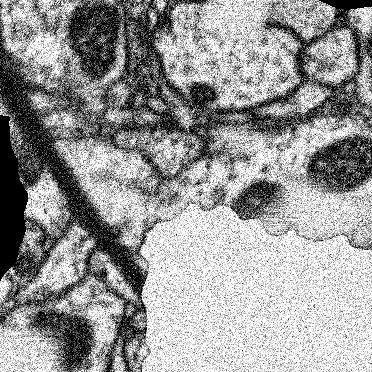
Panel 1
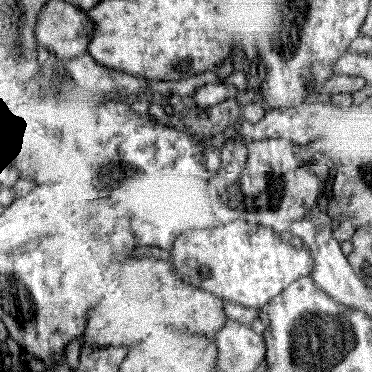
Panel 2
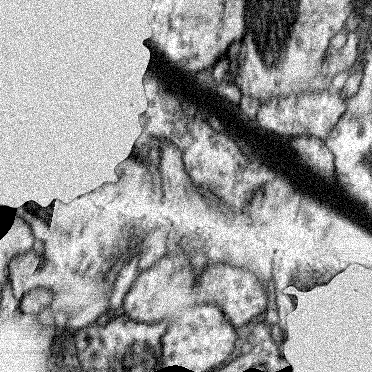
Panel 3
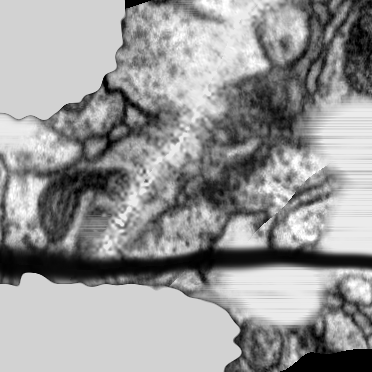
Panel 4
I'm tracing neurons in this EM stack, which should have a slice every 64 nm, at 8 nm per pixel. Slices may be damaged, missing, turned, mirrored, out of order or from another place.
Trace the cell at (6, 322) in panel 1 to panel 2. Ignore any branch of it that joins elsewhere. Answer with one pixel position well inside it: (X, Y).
(321, 356)

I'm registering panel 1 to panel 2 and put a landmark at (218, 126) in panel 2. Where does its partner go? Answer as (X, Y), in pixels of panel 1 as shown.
(156, 157)

